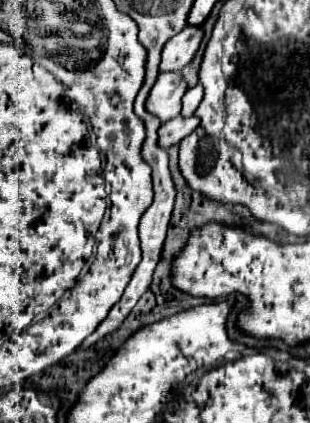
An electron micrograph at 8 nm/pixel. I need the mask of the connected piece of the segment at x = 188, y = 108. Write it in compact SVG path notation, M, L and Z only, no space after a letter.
M200 84L190 88L182 98L182 116L192 116L196 112L198 104L202 102L202 98L204 98L204 88Z

